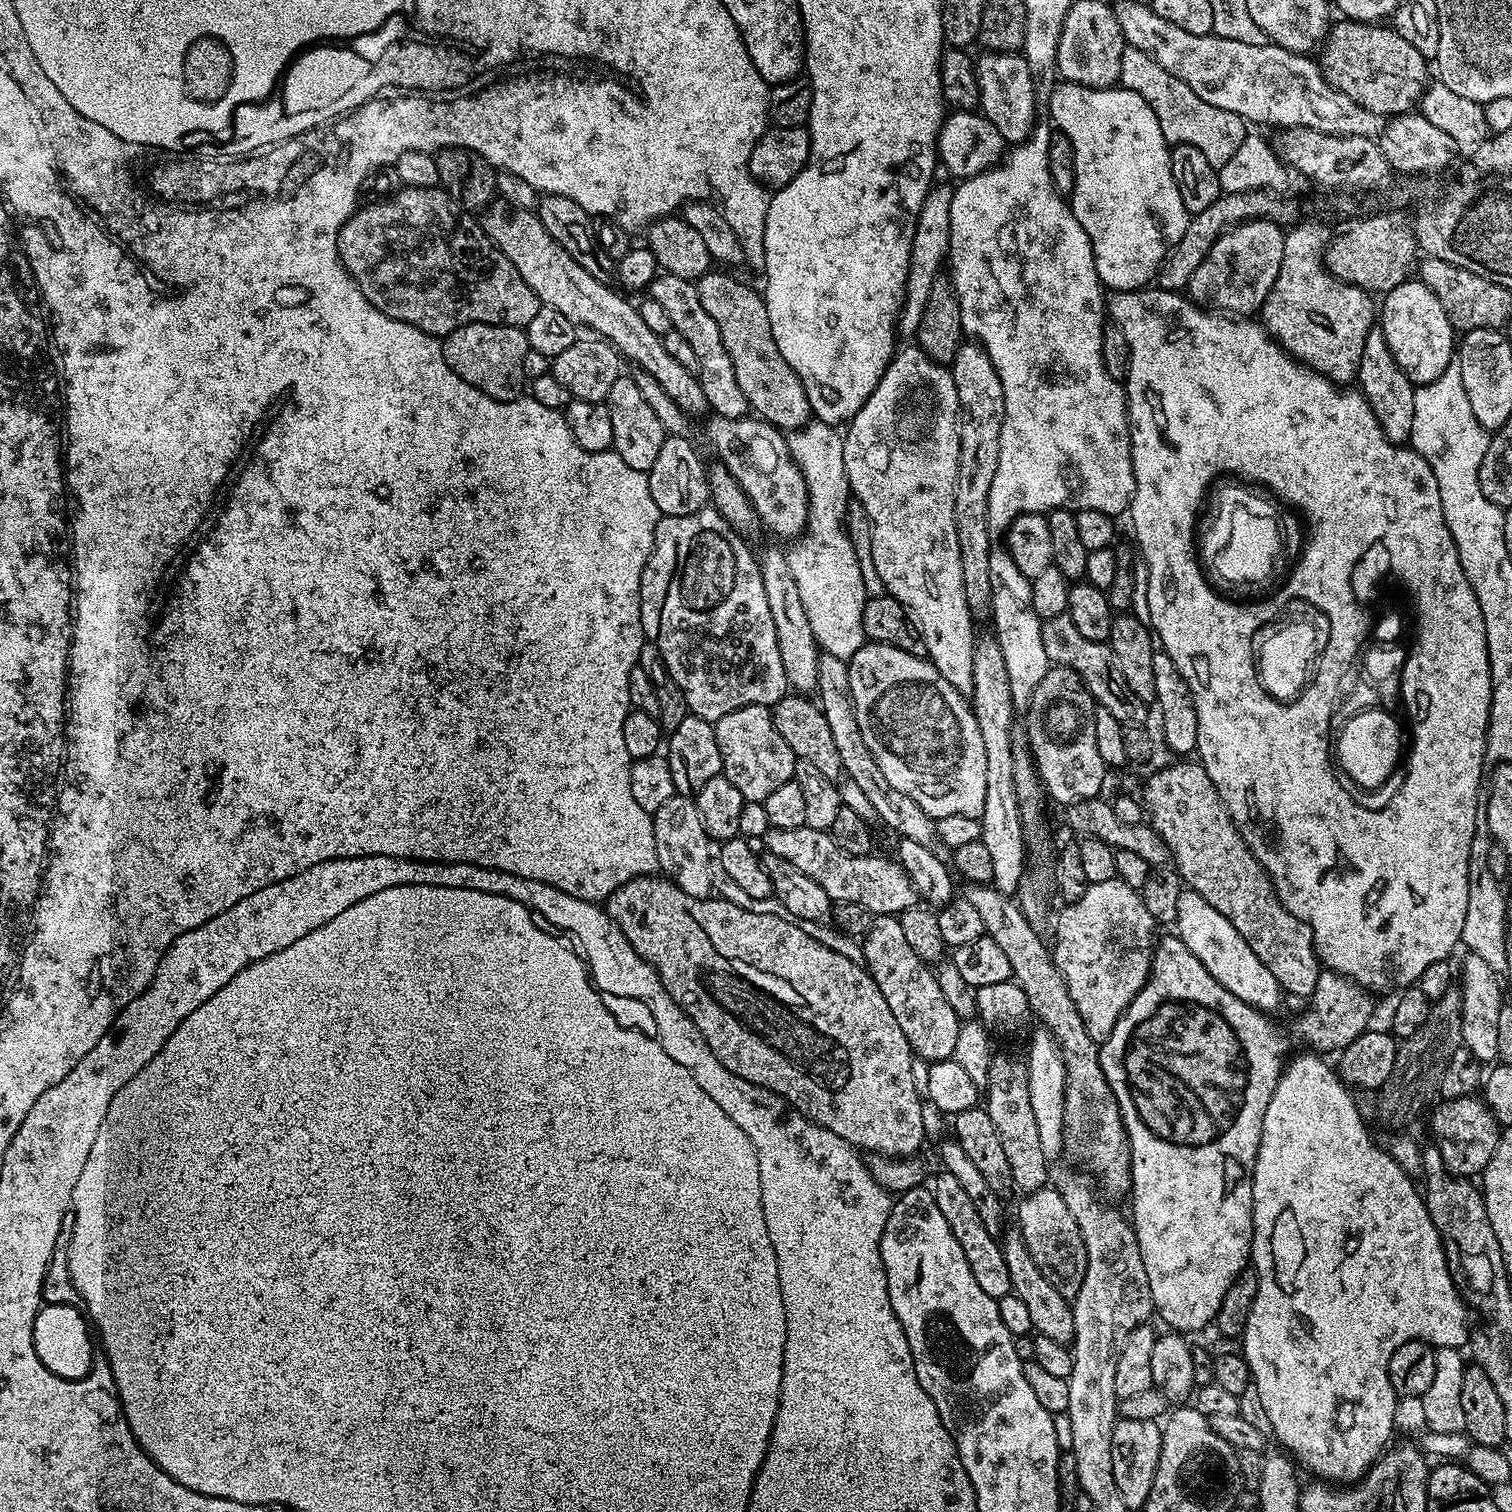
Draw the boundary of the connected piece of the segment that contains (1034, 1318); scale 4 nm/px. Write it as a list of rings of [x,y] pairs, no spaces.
[[[1009,1227],[1003,1233],[1000,1249],[1002,1258],[1006,1258],[1006,1270],[1010,1274],[1012,1292],[1018,1298],[1022,1298],[1026,1311],[1030,1313],[1032,1332],[1036,1336],[1045,1336],[1059,1344],[1071,1345],[1074,1338],[1074,1314],[1070,1300],[1055,1289],[1055,1286],[1048,1281],[1047,1275],[1039,1268],[1038,1263],[1034,1262],[1018,1227]]]

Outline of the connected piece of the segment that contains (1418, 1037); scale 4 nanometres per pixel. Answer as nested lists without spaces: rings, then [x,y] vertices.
[[[1452,986],[1442,998],[1431,1001],[1431,1005],[1426,1022],[1422,1022],[1414,1034],[1399,1041],[1394,1068],[1385,1084],[1375,1093],[1375,1111],[1388,1124],[1404,1124],[1414,1119],[1424,1107],[1427,1109],[1437,1099],[1446,1062],[1450,1062],[1454,1050],[1462,1046],[1462,998],[1459,987]]]

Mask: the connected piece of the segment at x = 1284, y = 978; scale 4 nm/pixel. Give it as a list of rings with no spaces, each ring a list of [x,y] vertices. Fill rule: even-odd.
[[[1199,762],[1192,764],[1168,764],[1160,768],[1144,784],[1144,796],[1142,803],[1146,809],[1147,819],[1152,828],[1166,842],[1166,846],[1172,855],[1171,863],[1174,869],[1191,891],[1197,892],[1242,938],[1246,938],[1246,946],[1258,954],[1258,962],[1274,974],[1274,978],[1280,983],[1281,989],[1292,996],[1311,997],[1316,989],[1316,983],[1322,971],[1319,958],[1316,957],[1316,949],[1312,946],[1312,931],[1306,922],[1294,918],[1286,906],[1278,898],[1278,894],[1272,885],[1272,879],[1268,877],[1268,871],[1260,865],[1258,858],[1246,846],[1240,831],[1234,826],[1222,798],[1216,793],[1214,782],[1210,782],[1210,774],[1206,774],[1204,767]]]

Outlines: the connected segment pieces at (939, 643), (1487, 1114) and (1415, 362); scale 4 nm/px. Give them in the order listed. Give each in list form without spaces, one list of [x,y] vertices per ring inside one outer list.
[[[911,346],[912,348],[901,347],[899,351],[892,357],[888,368],[882,374],[882,378],[878,382],[878,386],[874,390],[874,394],[870,394],[870,398],[862,406],[862,410],[858,410],[858,414],[853,416],[846,425],[846,431],[843,433],[844,438],[844,461],[846,462],[846,478],[851,495],[854,497],[855,503],[861,504],[864,508],[864,515],[868,517],[868,522],[872,530],[872,553],[874,554],[874,566],[878,569],[878,578],[882,578],[882,586],[887,595],[893,596],[898,602],[902,602],[902,606],[907,610],[908,615],[916,622],[916,629],[922,634],[922,642],[926,642],[926,650],[928,651],[927,659],[931,660],[932,665],[938,670],[938,674],[942,674],[942,678],[946,678],[946,682],[950,682],[950,686],[954,686],[954,690],[958,690],[965,698],[971,697],[974,690],[974,650],[978,633],[972,629],[974,617],[971,610],[968,609],[966,602],[966,590],[962,582],[962,554],[958,550],[958,530],[956,529],[956,519],[954,518],[954,498],[956,497],[956,479],[958,478],[958,466],[960,465],[960,403],[958,402],[958,390],[954,386],[954,378],[951,371],[945,365],[934,362],[924,353],[919,346]]]
[[[1473,1094],[1453,1100],[1441,1099],[1431,1112],[1432,1121],[1428,1124],[1429,1130],[1432,1131],[1431,1143],[1442,1154],[1445,1168],[1453,1176],[1479,1177],[1490,1158],[1494,1158],[1494,1150],[1498,1146],[1502,1131],[1502,1125],[1496,1121],[1488,1105],[1479,1095]]]
[[[1418,278],[1402,281],[1383,293],[1382,300],[1384,305],[1378,308],[1378,327],[1386,334],[1386,346],[1390,346],[1394,362],[1402,366],[1402,374],[1410,378],[1413,386],[1434,382],[1454,359],[1454,329],[1450,318],[1446,318],[1446,310],[1442,310],[1442,302],[1438,302],[1434,290]]]

